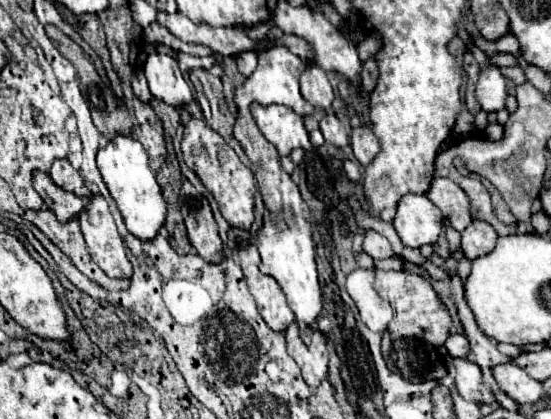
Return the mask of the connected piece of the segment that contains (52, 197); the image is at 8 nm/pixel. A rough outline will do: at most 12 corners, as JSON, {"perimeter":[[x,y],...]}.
{"perimeter":[[34,170],[34,190],[60,222],[76,218],[84,200]]}

